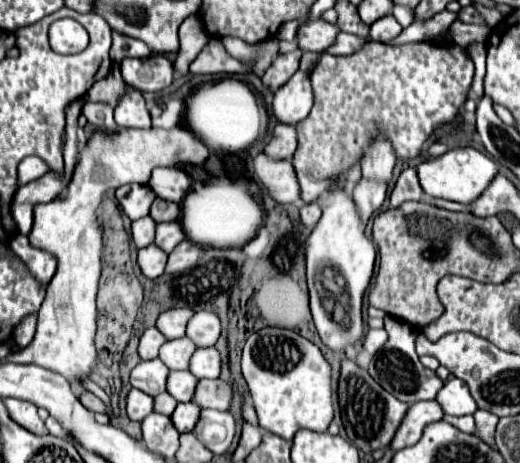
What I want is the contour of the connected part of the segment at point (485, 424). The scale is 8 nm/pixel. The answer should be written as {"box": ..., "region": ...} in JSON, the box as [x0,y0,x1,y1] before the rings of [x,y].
{"box":[474,411,498,439],"region":[[[476,411],[474,421],[476,421],[476,435],[480,439],[490,439],[494,435],[494,429],[498,423],[496,415],[488,415],[486,411]]]}

